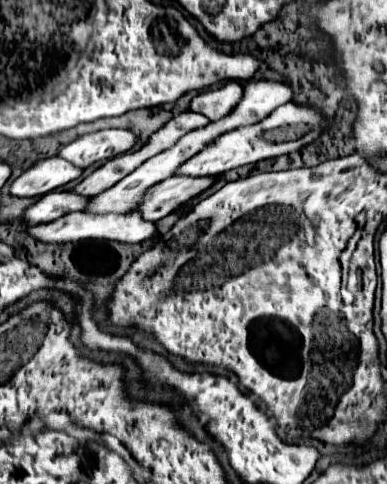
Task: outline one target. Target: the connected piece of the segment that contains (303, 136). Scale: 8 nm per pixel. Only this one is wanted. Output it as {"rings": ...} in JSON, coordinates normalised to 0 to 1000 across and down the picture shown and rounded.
{"rings":[[[744,211],[734,219],[718,219],[698,240],[687,240],[682,248],[672,248],[661,256],[620,260],[610,269],[568,277],[563,285],[537,293],[512,318],[486,326],[450,355],[450,364],[563,364],[584,351],[599,351],[599,347],[615,347],[615,343],[630,343],[630,339],[672,335],[672,331],[687,331],[687,326],[713,326],[713,322],[729,322],[729,318],[749,318],[749,314],[775,310],[780,302],[801,298],[811,285],[822,285],[822,277],[842,260],[848,260],[842,248],[827,236],[811,236],[811,227]]]}

